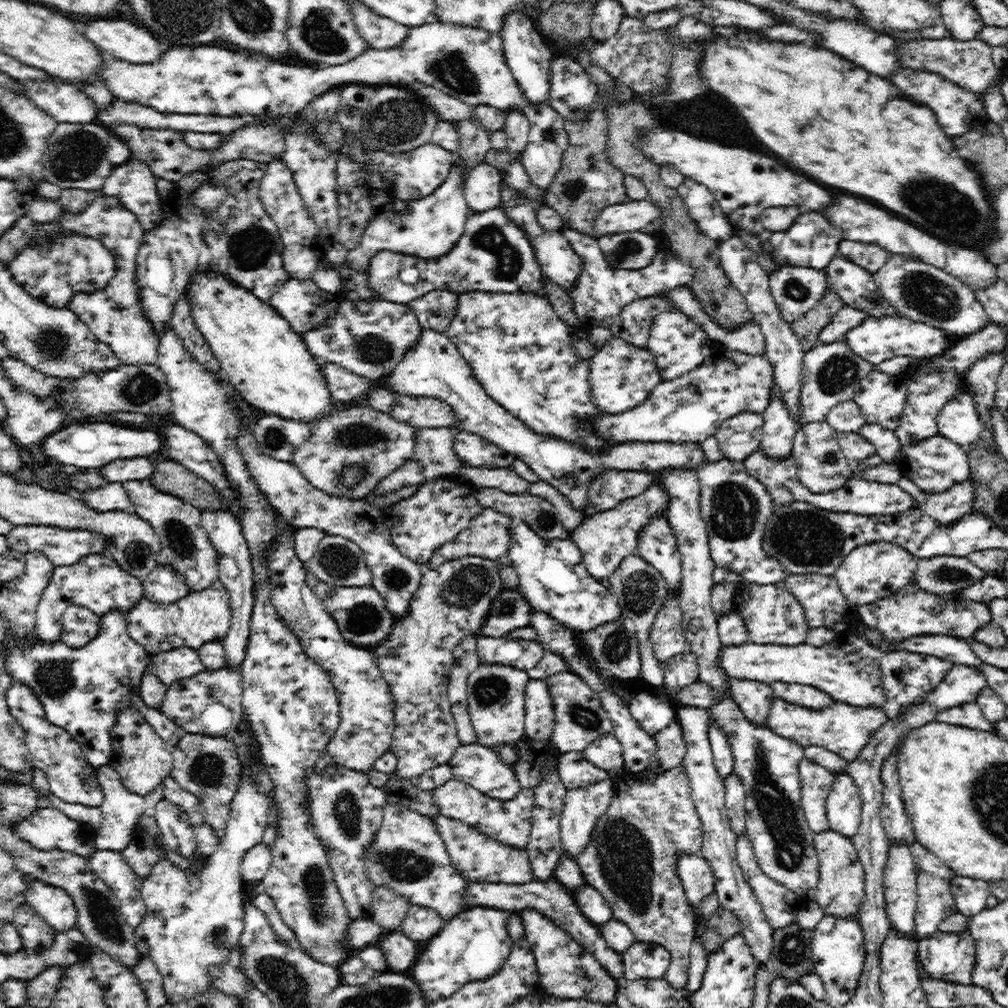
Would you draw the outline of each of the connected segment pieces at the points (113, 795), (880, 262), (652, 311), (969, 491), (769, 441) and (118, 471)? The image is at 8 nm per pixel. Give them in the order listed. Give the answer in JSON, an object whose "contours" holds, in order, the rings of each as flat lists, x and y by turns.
{"contours":[[[109,763,97,768,98,782,104,793,104,802,99,807,103,815,103,822,95,831,96,851,112,850,123,852,136,839,139,818,144,814,152,814,159,800,164,799,163,784,160,784,151,794,136,795,122,785,120,775]],[[842,239,838,243,838,255,859,264,868,272,880,270,891,257,891,252,874,243,863,243]],[[656,296,634,300,617,315,609,330,613,338,646,349,655,317,676,308,672,301]],[[905,476,900,478,896,484,914,498,918,509,934,518,940,525,952,524,965,514,973,512,975,486,970,478,957,482,943,493,933,495,922,491]],[[778,385,773,386,772,399,761,415,765,420,761,436,763,454,770,459,785,459,790,456,798,428,786,403,780,397]],[[137,456,136,458,123,458,113,460,96,471,106,479,106,482,121,483,127,480,142,480,152,476,156,466,156,460,150,457]]]}

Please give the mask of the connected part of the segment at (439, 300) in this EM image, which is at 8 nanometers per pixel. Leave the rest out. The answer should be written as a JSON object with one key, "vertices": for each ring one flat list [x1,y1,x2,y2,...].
{"vertices":[[446,290,432,291,410,301,408,306,418,317,422,329,445,333,452,324,452,318,456,316,458,295]]}

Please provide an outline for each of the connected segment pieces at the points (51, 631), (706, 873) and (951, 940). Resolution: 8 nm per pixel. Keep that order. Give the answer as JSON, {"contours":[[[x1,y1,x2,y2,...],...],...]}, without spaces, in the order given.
{"contours":[[[91,554,70,566,54,567,50,584,37,604,37,615,32,640,40,643,60,641,63,612,72,604,82,605,102,616,110,611,120,611,127,616,134,603,143,596,142,580,124,572,110,556]],[[684,854,682,860,678,860,677,875,681,878,686,898,695,908,708,893,715,892,714,873,703,857]],[[968,930,959,934,937,931,916,943,920,967,924,968,929,976,937,977,938,980,950,980,954,984,971,984,977,951,973,935]]]}

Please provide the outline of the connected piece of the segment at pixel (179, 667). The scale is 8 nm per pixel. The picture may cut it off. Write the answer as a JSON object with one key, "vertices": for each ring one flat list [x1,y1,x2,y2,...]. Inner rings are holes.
{"vertices":[[188,647,161,652,151,658,153,672,166,685,206,671,196,649]]}

